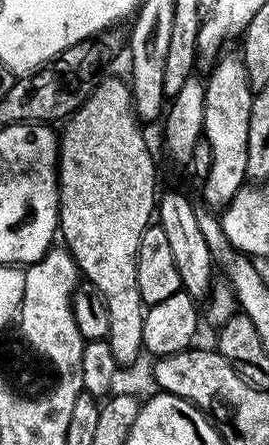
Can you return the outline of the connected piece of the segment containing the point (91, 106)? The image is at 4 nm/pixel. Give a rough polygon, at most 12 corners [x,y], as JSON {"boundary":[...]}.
{"boundary":[[123,77],[63,123],[62,242],[142,354],[156,162]]}

